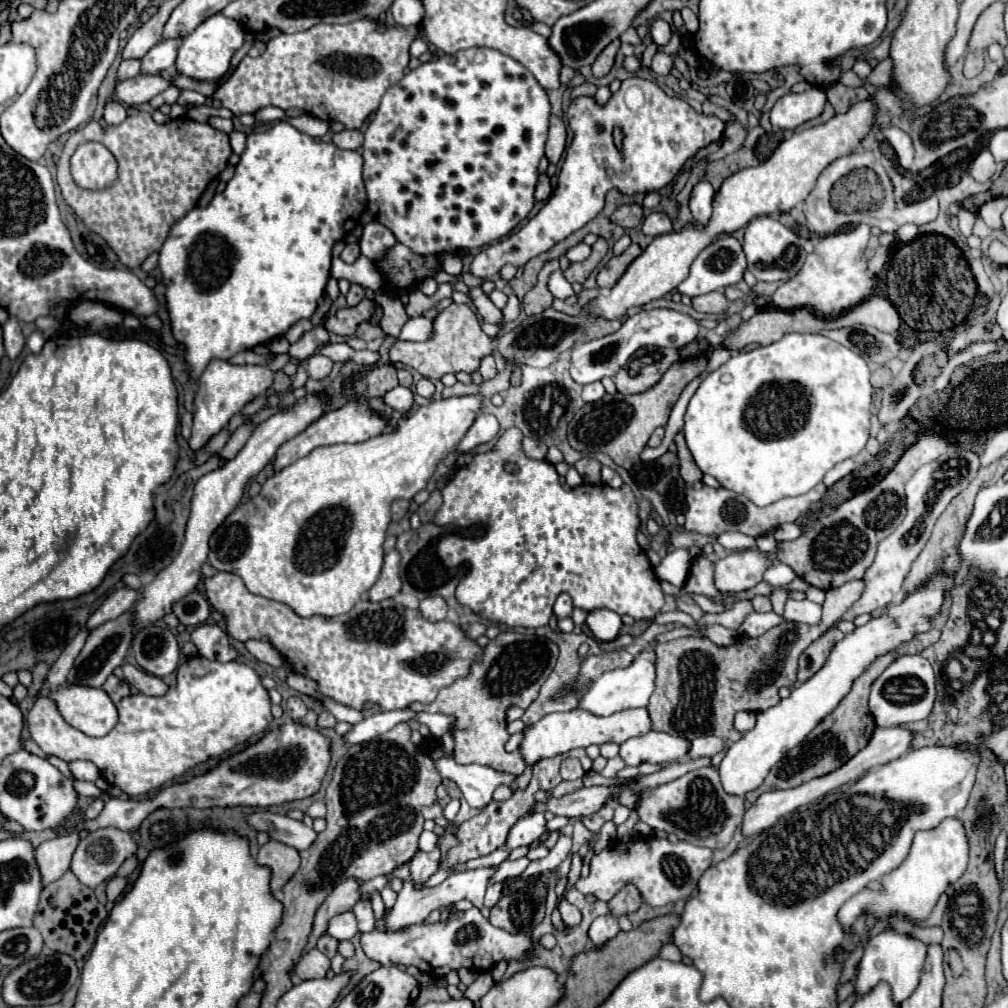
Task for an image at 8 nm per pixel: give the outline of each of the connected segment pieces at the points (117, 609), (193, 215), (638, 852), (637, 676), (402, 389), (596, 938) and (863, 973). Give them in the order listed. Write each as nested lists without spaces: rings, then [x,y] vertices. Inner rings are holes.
[[[129,586],[119,588],[119,590],[113,590],[113,592],[103,600],[103,604],[89,616],[87,628],[93,630],[93,628],[97,628],[97,626],[103,624],[103,622],[121,616],[123,612],[127,612],[127,610],[131,610],[131,608],[135,606],[137,598],[139,598],[139,592],[133,590],[133,588],[129,588]]]
[[[287,120],[277,122],[273,128],[265,130],[265,132],[253,132],[247,136],[247,148],[241,154],[241,160],[235,168],[235,176],[227,182],[227,188],[219,194],[213,196],[213,200],[209,202],[209,206],[205,208],[193,208],[191,212],[187,212],[181,220],[177,220],[171,226],[171,232],[167,236],[167,240],[163,242],[163,248],[159,250],[159,270],[163,276],[163,284],[165,284],[165,306],[169,312],[169,322],[171,322],[171,334],[173,338],[185,346],[185,364],[187,364],[187,374],[191,380],[199,380],[203,368],[213,360],[229,360],[231,356],[235,356],[237,352],[243,350],[253,350],[259,344],[269,344],[275,338],[281,338],[287,334],[287,330],[297,324],[303,318],[311,318],[317,310],[317,300],[323,296],[325,284],[329,280],[329,270],[331,270],[331,250],[335,246],[335,242],[343,240],[345,234],[349,234],[363,210],[367,206],[367,196],[363,192],[363,158],[359,152],[351,150],[339,150],[335,148],[331,142],[321,142],[315,140],[307,134],[301,134],[299,130],[295,130]]]
[[[637,838],[637,840],[629,840],[627,844],[619,842],[615,848],[607,848],[599,854],[595,854],[591,858],[591,872],[587,878],[581,878],[575,888],[583,894],[593,894],[597,900],[611,900],[627,882],[633,882],[639,892],[643,894],[643,900],[651,906],[665,906],[677,900],[687,900],[693,890],[697,888],[697,882],[701,878],[701,874],[711,866],[711,850],[709,848],[699,848],[693,846],[689,842],[677,842],[671,844],[669,840],[655,840],[655,838]]]
[[[653,650],[641,652],[631,666],[627,668],[617,668],[609,670],[603,676],[599,676],[583,694],[579,700],[579,708],[587,710],[595,716],[611,716],[615,712],[627,710],[627,708],[637,708],[637,706],[647,706],[649,696],[653,692],[653,680],[655,680],[655,654]]]
[[[395,386],[393,390],[385,392],[381,400],[383,400],[383,404],[391,406],[393,410],[407,414],[413,408],[413,390],[409,390],[405,386]]]
[[[607,914],[607,916],[599,916],[591,928],[589,928],[589,938],[595,946],[603,946],[607,940],[615,938],[619,932],[619,924],[617,924],[617,916]]]
[[[883,932],[879,936],[875,936],[869,942],[869,946],[865,948],[865,956],[859,964],[859,974],[855,980],[853,996],[855,998],[867,996],[883,980],[891,986],[895,1004],[901,1006],[919,986],[919,980],[921,980],[923,968],[925,968],[925,958],[927,958],[927,946],[915,938],[907,938],[907,936],[901,936],[895,932]]]

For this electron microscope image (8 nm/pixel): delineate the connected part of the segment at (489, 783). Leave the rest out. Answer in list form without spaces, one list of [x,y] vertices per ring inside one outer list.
[[[439,758],[435,762],[435,768],[443,780],[453,780],[459,786],[467,804],[475,809],[485,808],[491,802],[493,790],[501,784],[509,786],[515,778],[511,774],[497,772],[481,764],[461,766],[461,764],[455,764],[453,758]]]

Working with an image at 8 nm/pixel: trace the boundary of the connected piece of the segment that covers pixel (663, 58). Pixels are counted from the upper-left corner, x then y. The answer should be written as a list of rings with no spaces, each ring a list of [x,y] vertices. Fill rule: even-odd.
[[[657,52],[657,54],[653,56],[653,66],[651,66],[651,70],[653,70],[655,74],[667,76],[667,74],[671,72],[671,68],[673,68],[673,66],[675,66],[675,58],[673,58],[671,54]]]

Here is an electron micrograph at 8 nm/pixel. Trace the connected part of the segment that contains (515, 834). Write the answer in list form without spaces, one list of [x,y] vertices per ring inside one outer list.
[[[533,812],[533,814],[527,814],[523,816],[515,828],[511,828],[509,836],[507,836],[507,848],[513,850],[513,848],[519,848],[519,846],[531,846],[533,842],[537,842],[547,830],[545,826],[545,816],[543,812]]]

